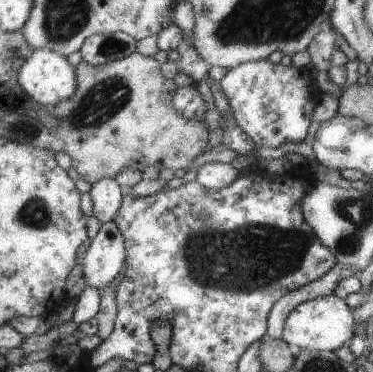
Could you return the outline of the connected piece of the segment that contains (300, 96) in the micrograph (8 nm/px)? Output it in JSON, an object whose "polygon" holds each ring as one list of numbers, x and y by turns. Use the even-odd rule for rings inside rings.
{"polygon":[[269,59,250,60,229,69,220,85,237,124,261,147,278,147,287,141,300,143,308,133,314,109,324,101,311,67,273,65]]}

